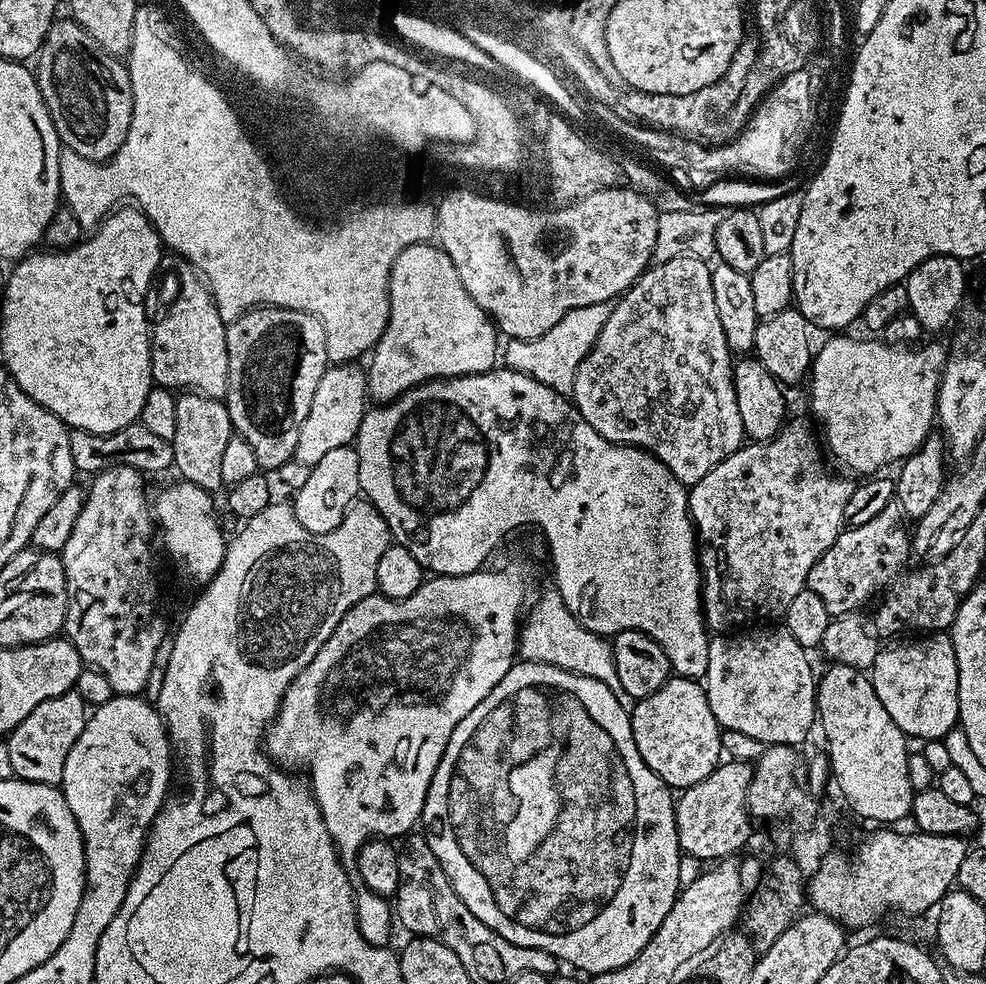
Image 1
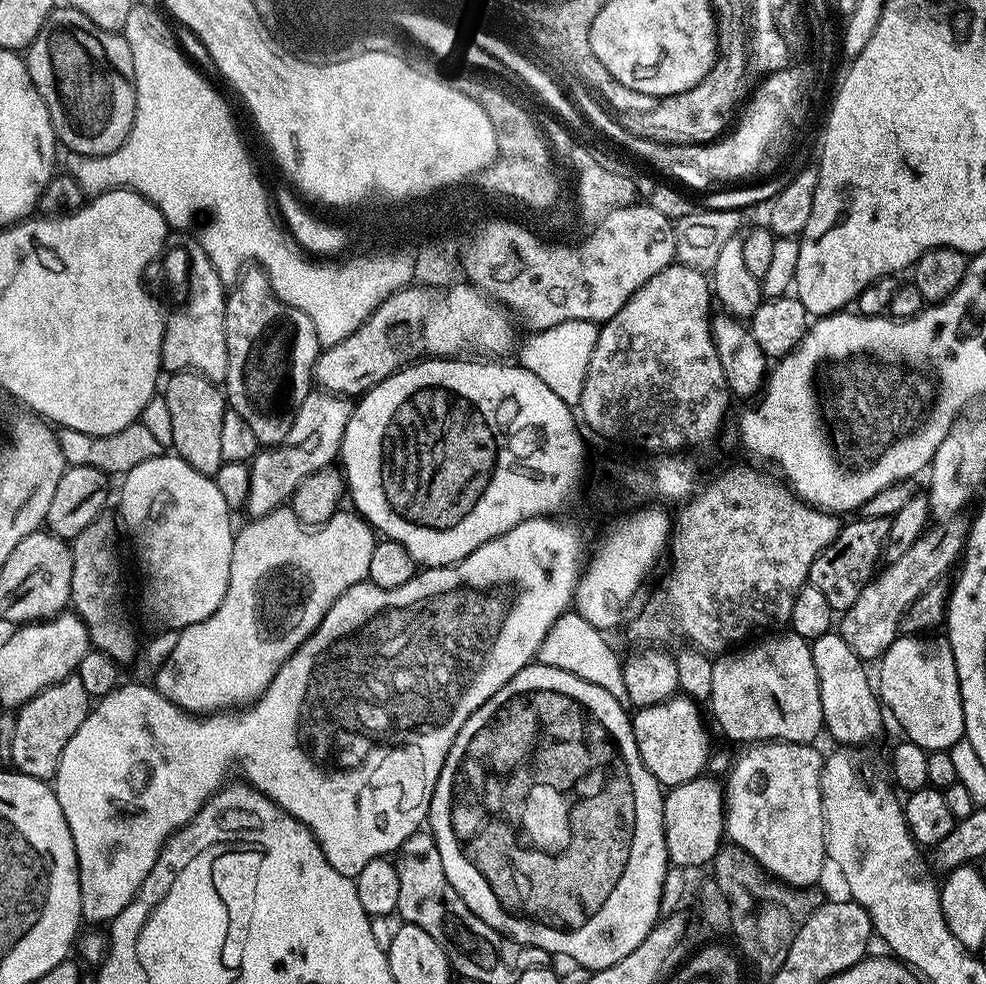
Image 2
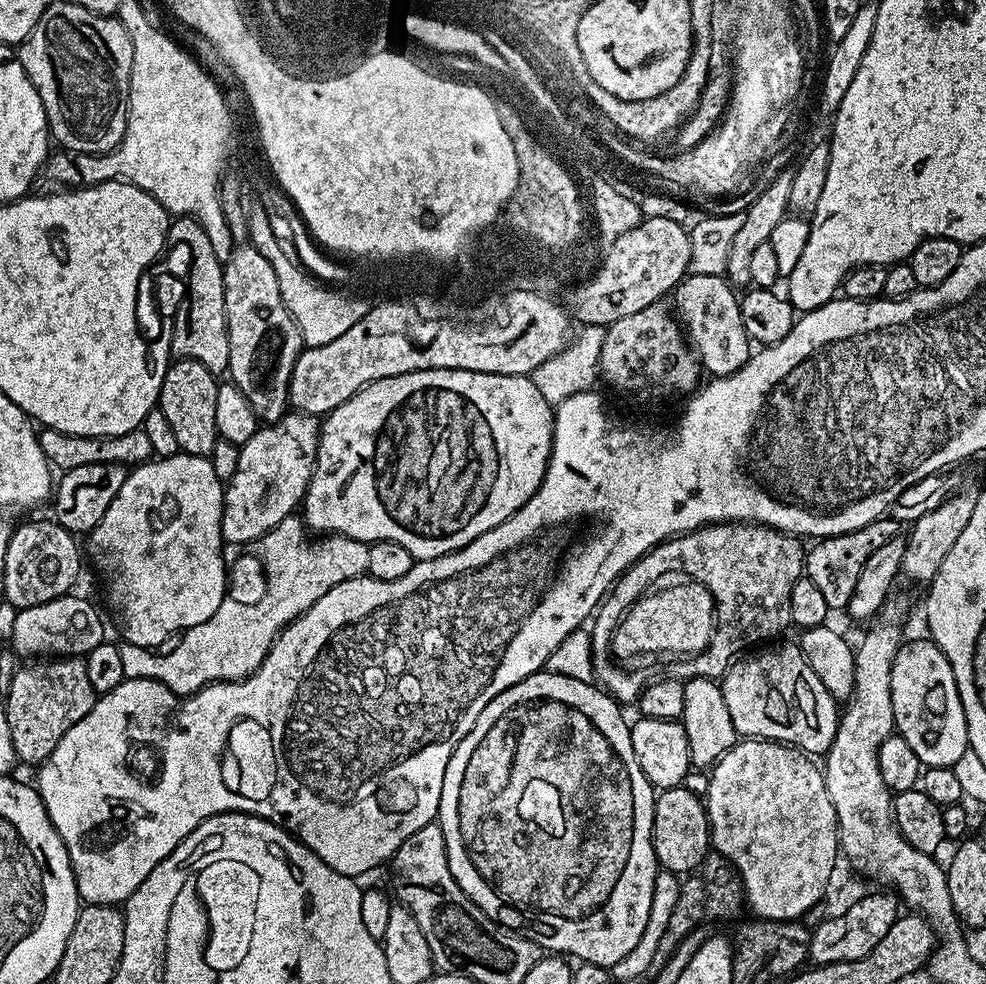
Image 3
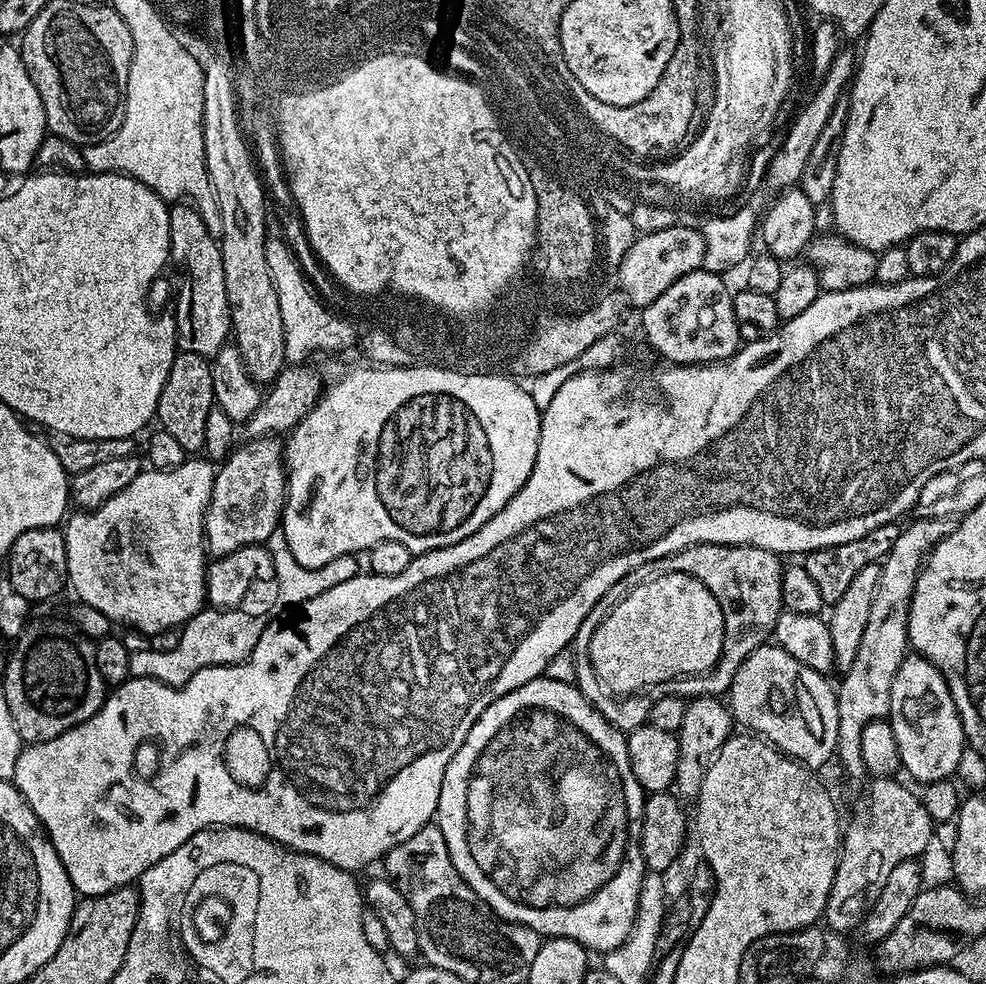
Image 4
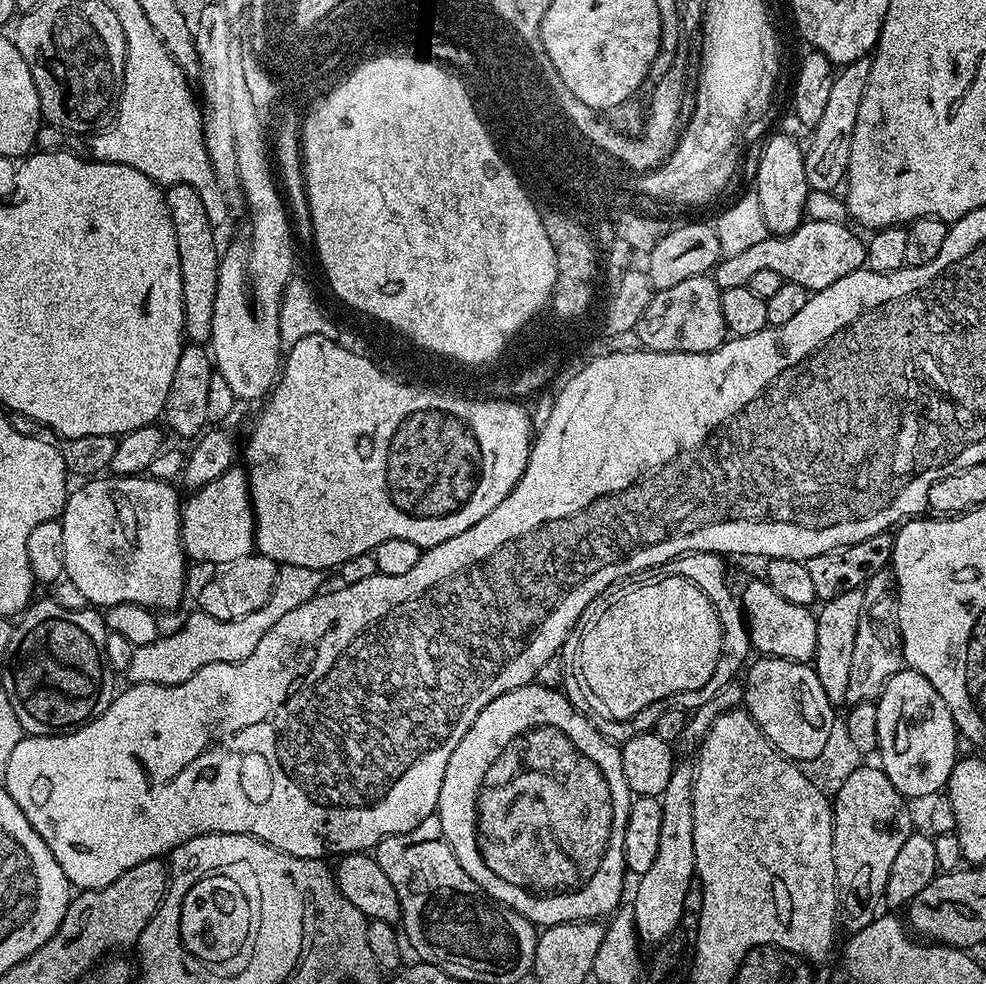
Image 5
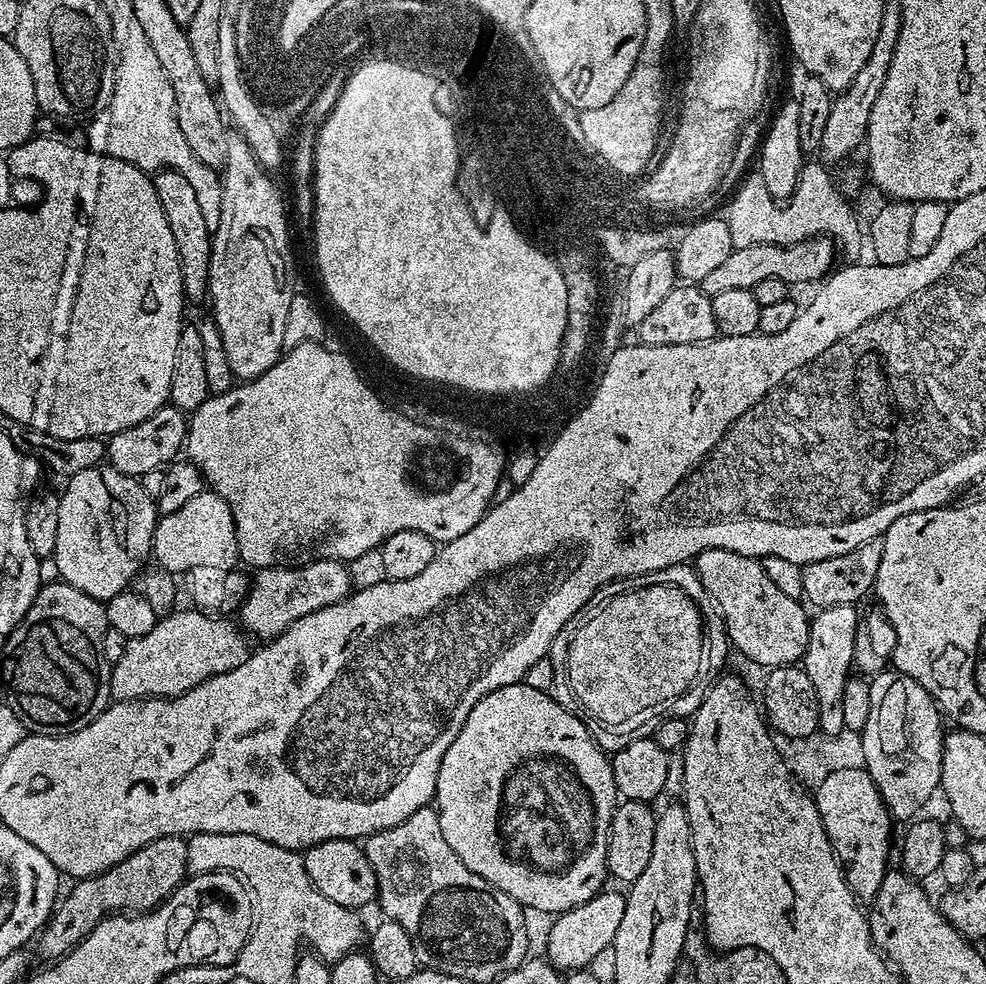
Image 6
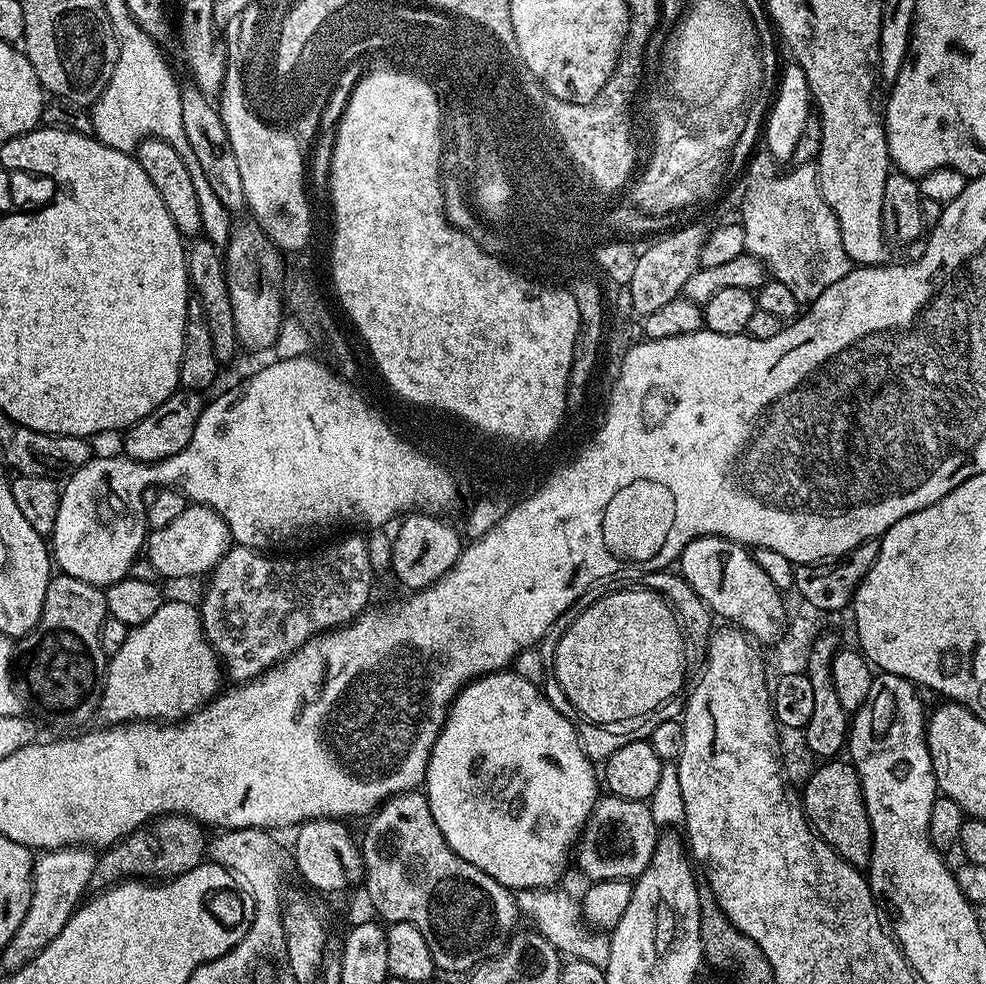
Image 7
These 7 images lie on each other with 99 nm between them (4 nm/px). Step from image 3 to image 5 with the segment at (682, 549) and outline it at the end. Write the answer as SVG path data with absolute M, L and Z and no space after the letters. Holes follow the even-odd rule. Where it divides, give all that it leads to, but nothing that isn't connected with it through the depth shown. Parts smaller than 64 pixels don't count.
M690 552L686 556L675 556L674 559L660 564L654 570L657 577L681 576L698 585L716 607L718 618L721 620L721 630L724 635L723 652L717 660L717 666L714 667L713 676L704 686L700 689L679 693L679 707L685 710L706 706L706 702L710 702L710 698L721 695L725 691L723 688L736 675L741 675L746 664L744 659L747 658L748 652L753 651L752 640L748 636L748 621L737 593L735 596L731 586L728 585L728 568L724 563L726 563L725 557L719 552ZM740 667L742 667L741 670Z

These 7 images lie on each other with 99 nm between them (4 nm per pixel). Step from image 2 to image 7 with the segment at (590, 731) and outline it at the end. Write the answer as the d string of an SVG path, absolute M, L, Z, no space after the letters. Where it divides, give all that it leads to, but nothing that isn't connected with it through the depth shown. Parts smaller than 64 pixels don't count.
M505 670L468 681L463 690L456 695L455 702L448 710L448 719L444 721L444 729L438 734L432 747L422 788L430 802L430 814L434 814L434 822L438 822L438 830L442 830L442 838L446 838L449 846L459 856L466 858L466 862L490 874L490 878L494 878L503 888L519 890L547 888L557 883L556 879L563 874L564 867L570 864L570 853L579 840L584 824L588 821L588 816L598 799L596 780L598 784L597 765L584 753L584 747L580 745L580 736L576 732L576 724L562 718L562 714L554 710L552 703L546 699L537 685L526 682L526 678L522 678L514 670Z

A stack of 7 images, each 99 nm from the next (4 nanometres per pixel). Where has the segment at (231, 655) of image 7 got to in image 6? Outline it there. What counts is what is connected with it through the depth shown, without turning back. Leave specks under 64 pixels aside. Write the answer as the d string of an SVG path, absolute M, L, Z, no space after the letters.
M315 560L309 564L262 568L255 575L256 577L251 577L248 594L238 608L239 623L245 633L253 632L254 635L261 636L261 641L264 642L271 640L273 636L280 636L291 624L298 622L298 618L306 618L306 614L314 614L314 610L322 610L322 606L330 606L346 599L354 588L349 565L343 560Z

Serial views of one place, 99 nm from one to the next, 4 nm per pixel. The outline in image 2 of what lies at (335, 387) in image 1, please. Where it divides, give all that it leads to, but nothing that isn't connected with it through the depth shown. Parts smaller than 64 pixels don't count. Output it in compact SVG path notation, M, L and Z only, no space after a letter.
M313 390L308 393L302 406L298 406L298 414L294 418L290 434L286 434L282 443L257 451L250 461L250 494L246 505L249 517L265 516L285 502L291 501L296 488L304 479L310 478L316 471L327 469L339 457L342 434L346 434L346 422L350 422L353 407L353 401L349 397L337 396L335 392Z

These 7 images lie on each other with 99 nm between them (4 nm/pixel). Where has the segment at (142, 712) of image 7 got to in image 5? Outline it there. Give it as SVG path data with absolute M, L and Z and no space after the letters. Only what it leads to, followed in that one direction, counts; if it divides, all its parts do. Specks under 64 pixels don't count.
M286 564L279 569L268 603L253 613L237 620L219 621L210 614L193 611L178 634L169 637L158 636L149 645L134 647L134 658L130 658L127 679L130 678L132 684L181 684L186 682L186 678L202 670L202 666L237 664L254 654L254 646L262 642L262 634L266 634L266 630L270 630L270 626L274 626L274 622L278 622L282 614L294 610L294 606L302 606L302 602L317 595L325 587L324 576L325 573L318 568Z

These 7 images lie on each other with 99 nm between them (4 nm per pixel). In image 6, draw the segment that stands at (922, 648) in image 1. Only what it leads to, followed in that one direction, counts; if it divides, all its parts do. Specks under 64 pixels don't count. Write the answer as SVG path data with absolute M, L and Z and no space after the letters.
M895 670L877 672L870 680L870 718L866 718L866 726L860 733L862 747L865 751L864 767L868 769L870 778L878 786L884 799L884 805L897 821L907 821L915 817L916 812L932 795L937 795L940 788L940 771L942 770L942 754L944 753L944 737L946 728L940 725L942 713L930 693L914 678Z

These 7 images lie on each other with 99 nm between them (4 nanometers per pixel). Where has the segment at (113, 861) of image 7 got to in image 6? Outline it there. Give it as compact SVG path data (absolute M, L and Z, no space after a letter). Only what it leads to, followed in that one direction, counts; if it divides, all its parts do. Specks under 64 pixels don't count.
M167 836L142 846L142 850L102 874L77 879L68 897L57 903L46 929L39 935L41 954L45 961L55 962L85 940L105 916L139 914L159 908L188 875L188 840L182 836Z

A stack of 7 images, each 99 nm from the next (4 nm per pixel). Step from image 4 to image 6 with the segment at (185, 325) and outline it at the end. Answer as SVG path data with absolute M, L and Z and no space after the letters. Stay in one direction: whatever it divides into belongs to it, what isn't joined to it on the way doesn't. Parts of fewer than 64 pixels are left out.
M166 168L155 173L152 176L152 185L162 202L166 222L170 222L170 234L174 234L174 246L178 246L185 297L189 301L204 300L208 296L208 275L214 232L210 227L210 221L202 215L198 194L194 194L194 186L190 186L190 178L186 178L186 174L177 172L174 168Z

